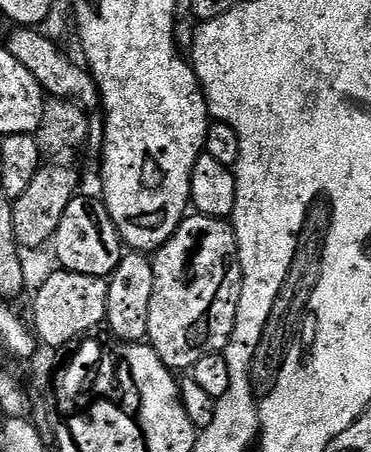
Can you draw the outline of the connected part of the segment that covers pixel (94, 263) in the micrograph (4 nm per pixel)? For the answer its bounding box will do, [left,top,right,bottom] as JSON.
[53,198,125,277]

